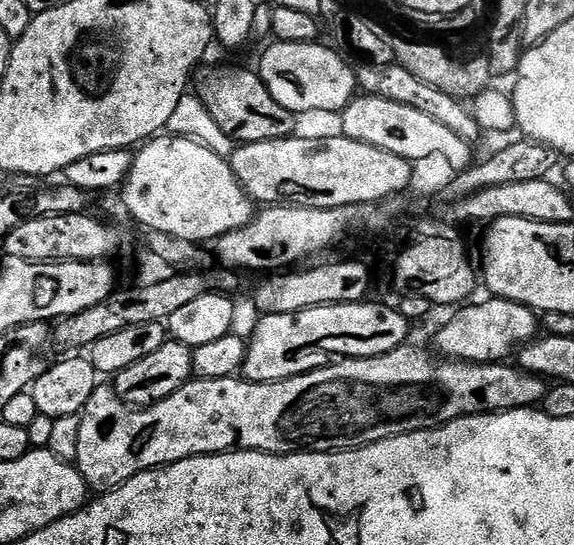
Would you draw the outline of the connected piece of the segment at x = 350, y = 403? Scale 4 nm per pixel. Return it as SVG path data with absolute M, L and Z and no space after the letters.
M412 345L400 346L386 354L380 354L378 358L347 358L337 360L329 364L322 364L308 374L300 374L294 378L284 378L278 382L250 382L240 377L231 378L198 378L194 377L186 386L179 388L171 396L159 400L153 406L134 408L124 402L117 395L112 385L101 384L95 392L91 392L91 400L80 412L79 424L79 448L75 465L77 471L83 476L83 480L93 492L108 492L117 489L127 480L139 476L148 470L156 470L158 466L170 466L179 460L198 458L204 454L227 454L230 450L238 448L243 450L264 450L267 454L299 454L308 452L311 454L331 454L334 450L357 450L360 446L370 446L372 442L394 438L400 434L410 434L420 430L433 430L437 426L446 426L456 418L464 418L470 414L496 414L503 410L524 410L533 408L540 403L547 389L546 379L538 378L536 374L529 374L513 364L486 364L484 362L458 362L456 360L438 360L432 353L425 350L412 350Z

